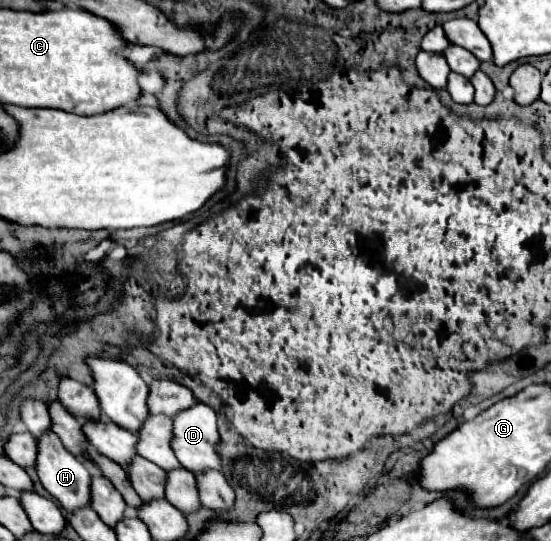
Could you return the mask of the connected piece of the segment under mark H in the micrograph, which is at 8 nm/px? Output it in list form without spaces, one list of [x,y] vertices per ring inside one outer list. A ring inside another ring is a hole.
[[[47,431],[45,435],[37,437],[37,475],[39,475],[41,485],[61,503],[61,507],[67,513],[79,507],[89,507],[91,475],[87,467],[75,455],[69,455],[69,451],[65,451],[61,439],[57,439],[53,431]]]

